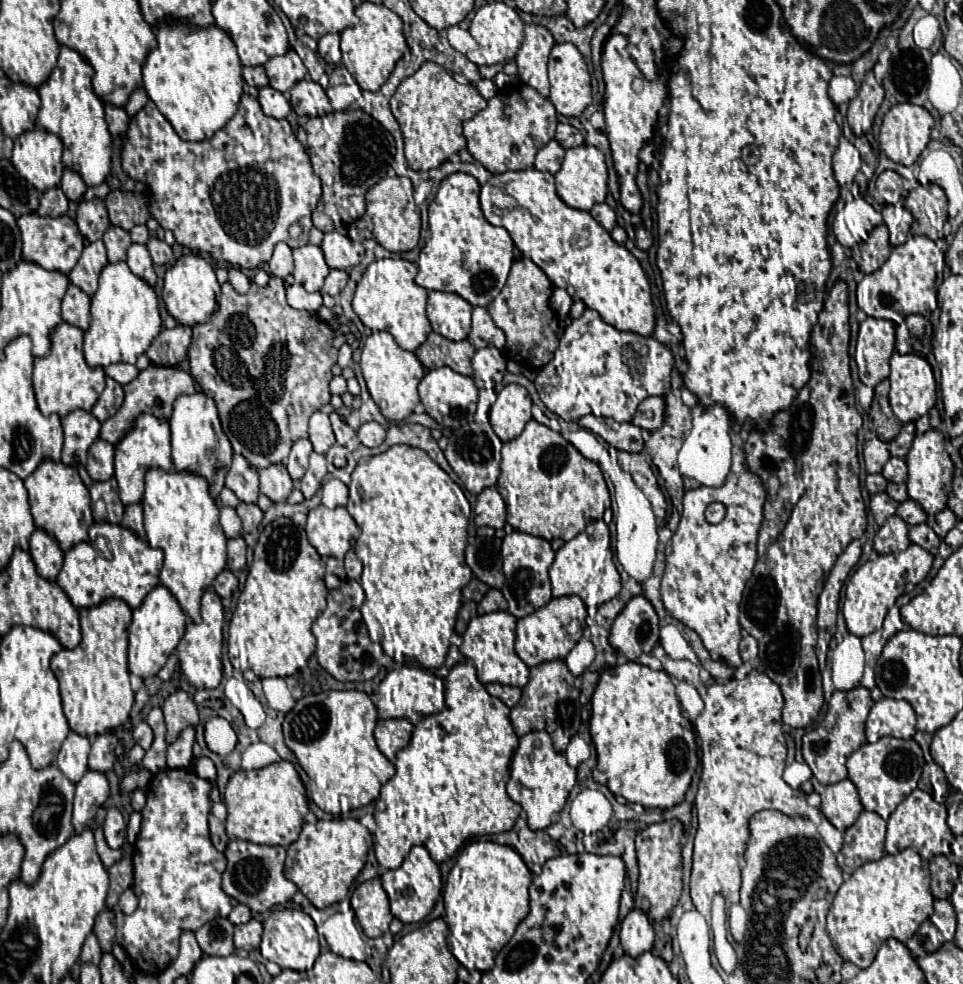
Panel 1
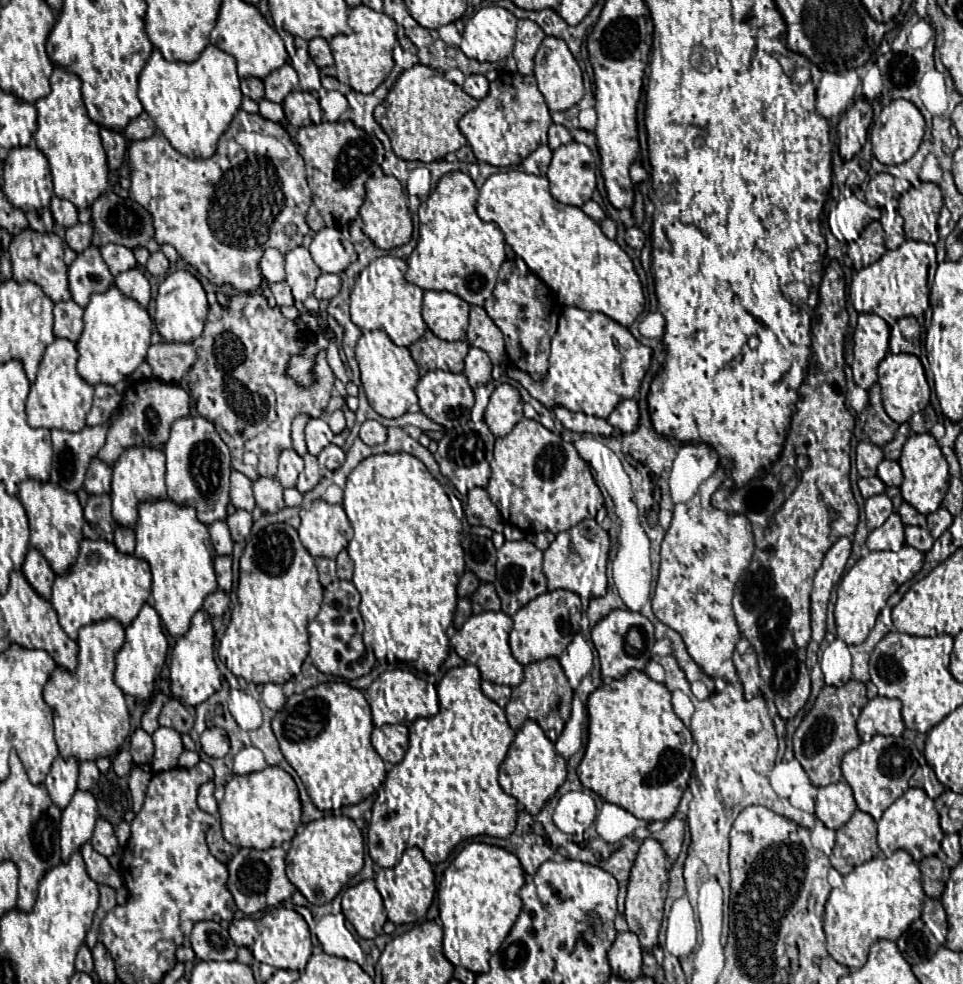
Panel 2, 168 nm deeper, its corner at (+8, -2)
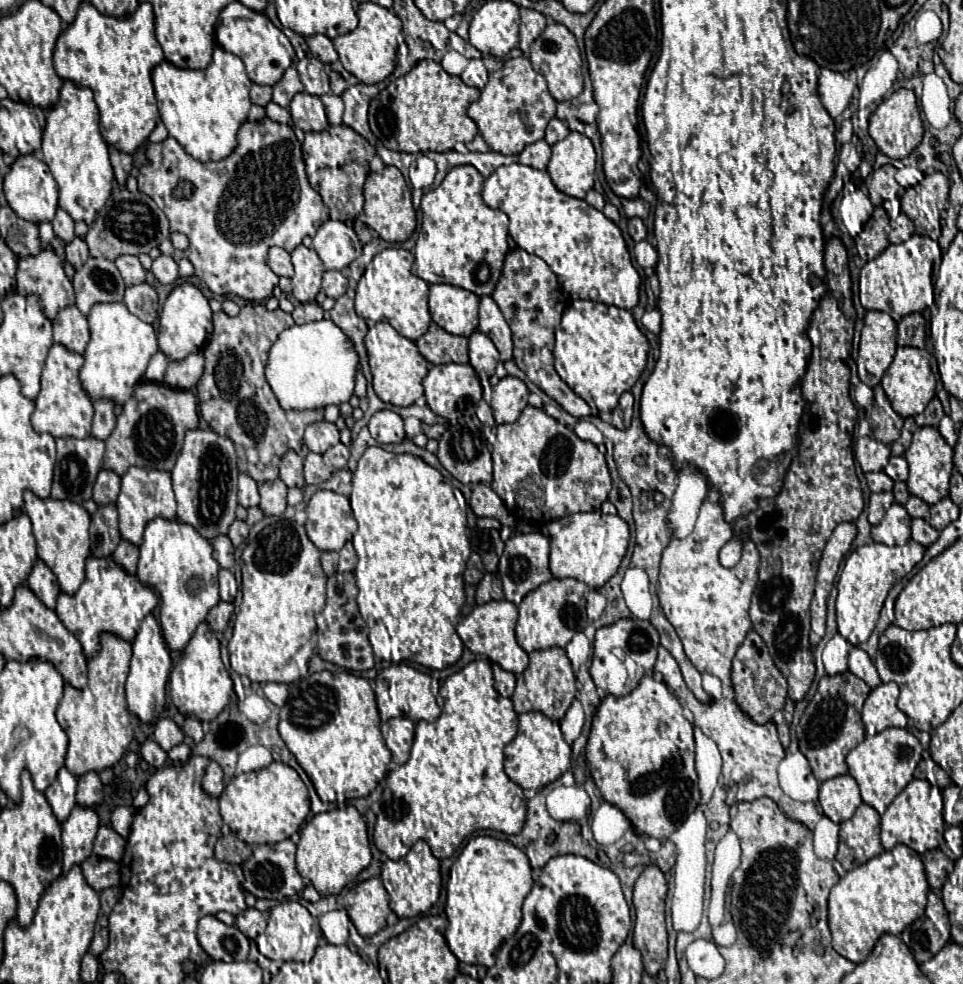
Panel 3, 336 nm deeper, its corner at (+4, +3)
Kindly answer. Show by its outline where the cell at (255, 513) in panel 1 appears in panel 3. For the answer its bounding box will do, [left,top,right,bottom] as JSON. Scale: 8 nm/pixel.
[229,520,249,546]

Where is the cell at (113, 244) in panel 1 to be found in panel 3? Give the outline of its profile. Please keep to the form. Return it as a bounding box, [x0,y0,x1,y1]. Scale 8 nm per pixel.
[115,254,145,286]

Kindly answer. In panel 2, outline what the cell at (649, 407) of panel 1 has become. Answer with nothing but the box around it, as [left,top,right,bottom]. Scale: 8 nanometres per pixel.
[609,399,639,433]

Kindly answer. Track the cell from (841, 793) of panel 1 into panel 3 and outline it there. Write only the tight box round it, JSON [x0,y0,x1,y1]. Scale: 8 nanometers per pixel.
[819,774,863,824]

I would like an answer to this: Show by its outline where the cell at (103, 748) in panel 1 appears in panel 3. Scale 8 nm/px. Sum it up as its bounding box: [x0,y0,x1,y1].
[77,772,103,806]

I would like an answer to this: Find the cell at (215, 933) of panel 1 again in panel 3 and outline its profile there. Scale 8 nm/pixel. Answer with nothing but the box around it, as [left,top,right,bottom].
[197,916,249,962]

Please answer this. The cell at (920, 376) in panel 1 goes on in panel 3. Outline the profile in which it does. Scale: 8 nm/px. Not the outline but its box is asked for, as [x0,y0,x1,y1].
[881,346,935,418]

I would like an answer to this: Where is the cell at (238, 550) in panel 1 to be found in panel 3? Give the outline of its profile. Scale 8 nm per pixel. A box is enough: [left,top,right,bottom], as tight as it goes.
[219,568,237,602]

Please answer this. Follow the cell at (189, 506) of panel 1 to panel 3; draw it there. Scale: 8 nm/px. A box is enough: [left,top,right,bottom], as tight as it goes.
[137,518,219,650]

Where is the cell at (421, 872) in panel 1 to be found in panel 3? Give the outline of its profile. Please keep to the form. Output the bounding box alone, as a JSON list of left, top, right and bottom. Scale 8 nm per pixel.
[381,840,441,918]

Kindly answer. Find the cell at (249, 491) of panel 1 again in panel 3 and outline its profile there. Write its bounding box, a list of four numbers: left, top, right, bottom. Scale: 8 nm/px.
[239,474,259,508]

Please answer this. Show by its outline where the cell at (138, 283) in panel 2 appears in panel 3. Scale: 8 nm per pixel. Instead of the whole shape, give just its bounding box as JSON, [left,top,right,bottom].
[123,282,159,322]

